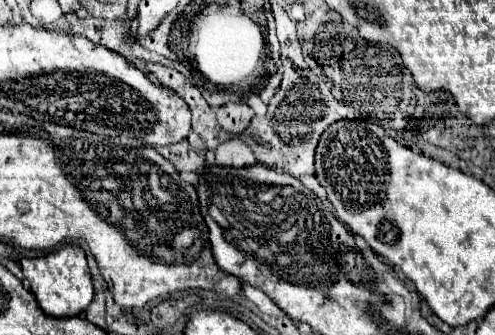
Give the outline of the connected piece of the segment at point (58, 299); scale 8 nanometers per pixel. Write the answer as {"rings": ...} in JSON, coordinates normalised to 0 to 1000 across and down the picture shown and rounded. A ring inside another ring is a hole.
{"rings":[[[129,731],[117,749],[73,767],[73,773],[44,773],[40,791],[44,791],[48,827],[57,833],[61,869],[69,875],[81,922],[109,952],[154,946],[166,928],[174,928],[182,899],[190,893],[190,857],[186,857],[178,779],[162,737]]]}

